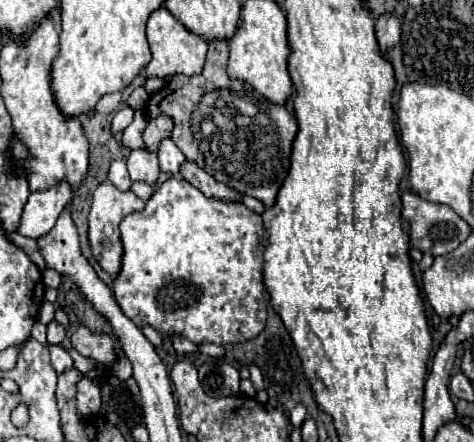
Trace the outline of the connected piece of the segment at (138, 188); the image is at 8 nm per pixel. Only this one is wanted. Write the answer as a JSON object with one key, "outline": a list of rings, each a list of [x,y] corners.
{"outline":[[[134,182],[132,184],[132,188],[130,188],[138,198],[142,198],[144,202],[152,196],[152,192],[154,192],[154,186],[150,186],[150,184],[144,184],[144,182]]]}

